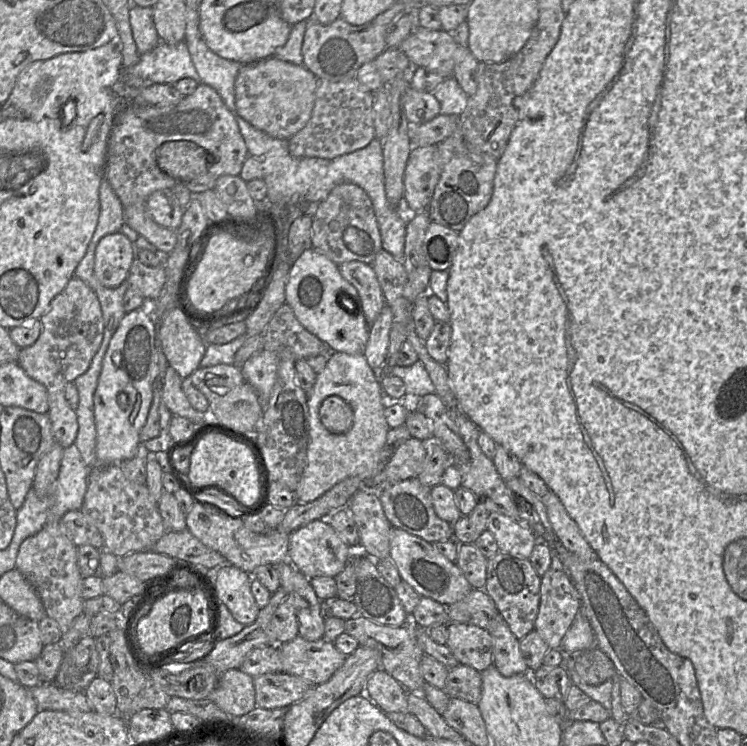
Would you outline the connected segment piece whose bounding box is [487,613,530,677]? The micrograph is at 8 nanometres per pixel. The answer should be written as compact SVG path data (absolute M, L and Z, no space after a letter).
M499 613L488 626L493 640L493 664L504 677L530 673L519 648L519 640Z

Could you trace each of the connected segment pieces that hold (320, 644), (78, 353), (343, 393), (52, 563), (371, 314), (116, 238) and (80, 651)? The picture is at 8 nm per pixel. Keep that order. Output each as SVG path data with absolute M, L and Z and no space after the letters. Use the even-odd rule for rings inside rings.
M298 635L277 645L282 672L299 676L316 686L327 682L346 659L333 642L324 638L308 641Z
M73 276L64 290L51 302L49 309L40 318L42 331L36 342L20 349L17 363L26 374L45 386L48 394L48 417L51 421L55 442L64 449L75 443L78 433L76 411L72 410L65 399L65 387L69 382L84 374L101 345L104 333L104 322L101 306L95 292L81 279Z
M332 352L325 368L317 374L307 399L309 409L309 445L306 464L294 495L296 503L309 503L345 478L357 476L366 481L380 473L387 461L380 460L390 426L384 409L387 397L382 390L378 372L373 370L362 353ZM329 396L339 396L353 409L352 427L345 433L333 434L320 419L320 406Z
M48 521L36 534L26 538L16 557L16 569L33 586L40 597L46 615L54 619L65 634L72 621L83 612L82 581L77 563L77 549L61 527L60 521Z
M349 261L339 265L341 275L358 291L367 324L371 325L380 315L386 300L371 264Z
M121 232L104 236L95 251L94 274L106 288L117 288L128 279L137 250Z
M88 635L74 647L65 650L54 684L62 689L84 692L97 676L98 667L95 638Z

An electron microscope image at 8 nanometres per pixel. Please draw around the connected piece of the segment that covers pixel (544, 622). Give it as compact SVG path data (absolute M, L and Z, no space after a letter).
M550 567L541 576L540 603L534 622L534 630L539 633L550 649L560 649L564 635L571 627L580 610L579 593L567 573L564 570L557 570Z

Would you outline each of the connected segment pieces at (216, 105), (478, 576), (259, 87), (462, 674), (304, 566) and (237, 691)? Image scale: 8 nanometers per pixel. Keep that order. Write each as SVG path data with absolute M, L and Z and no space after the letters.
M199 83L192 94L184 96L176 105L123 105L115 116L108 139L104 178L125 208L135 203L146 202L154 192L172 189L176 184L182 184L193 195L214 190L219 177L239 176L248 156L238 124L220 95L212 87Z
M474 543L459 544L455 563L473 589L483 589L487 578L488 559Z
M270 57L243 65L234 85L237 113L267 135L289 140L308 123L316 98L318 78L304 65Z
M459 663L448 670L444 691L450 698L478 704L482 693L481 673L471 666Z
M326 519L314 520L290 534L288 547L289 562L307 578L339 574L351 558L366 555L361 549L353 549L336 533Z
M239 669L227 670L207 699L231 716L247 714L256 707L254 677Z

